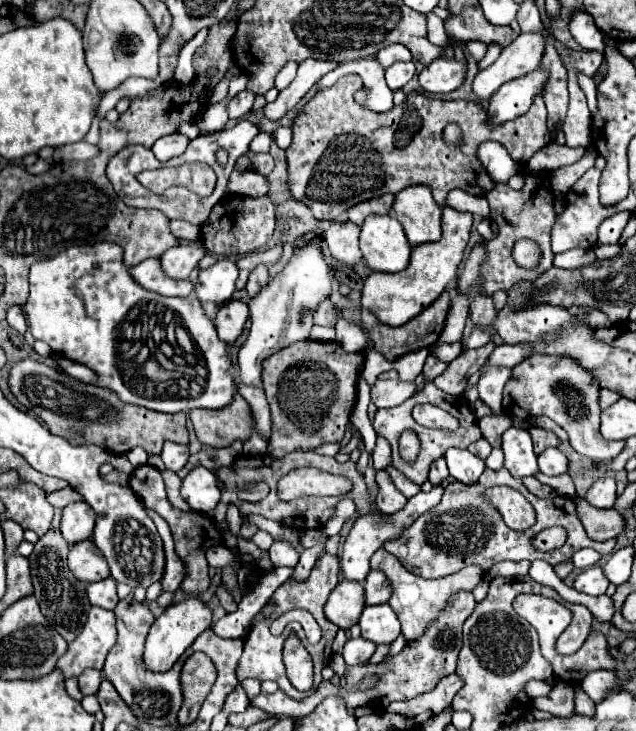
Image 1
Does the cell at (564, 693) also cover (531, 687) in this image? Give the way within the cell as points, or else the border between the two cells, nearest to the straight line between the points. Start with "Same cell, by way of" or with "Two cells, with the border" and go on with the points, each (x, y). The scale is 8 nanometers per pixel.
Two cells, with the border (532, 699), (547, 696), (552, 691), (553, 686)

